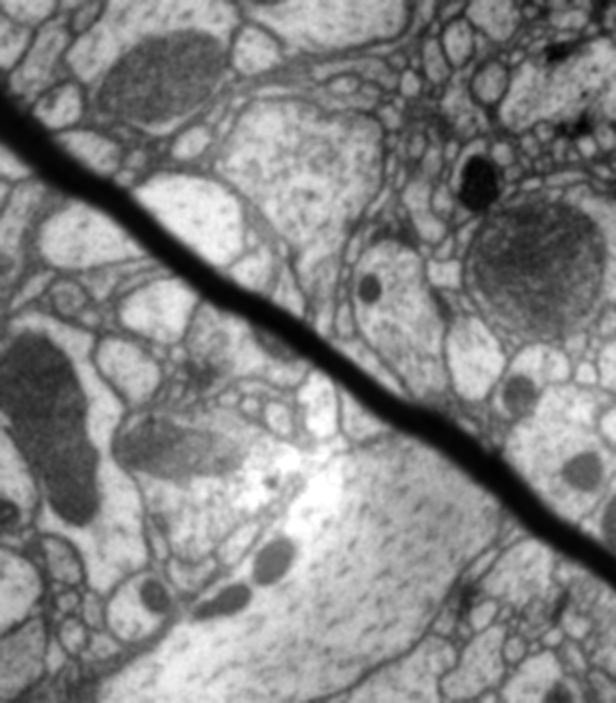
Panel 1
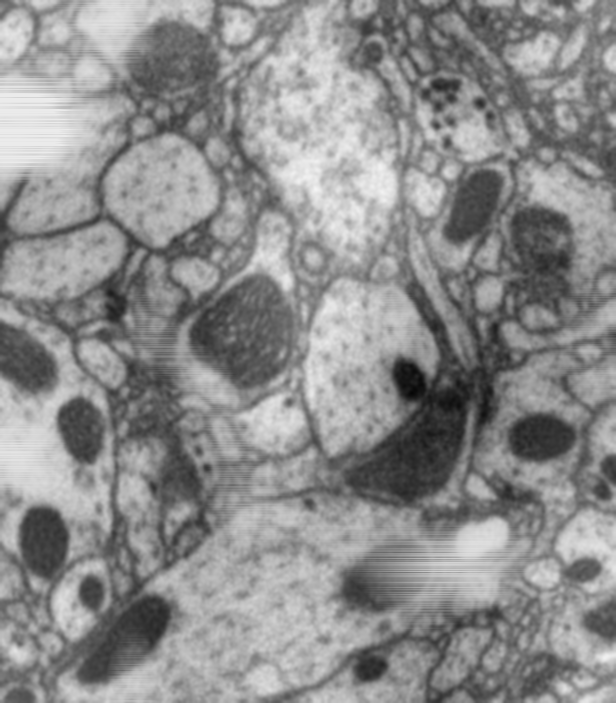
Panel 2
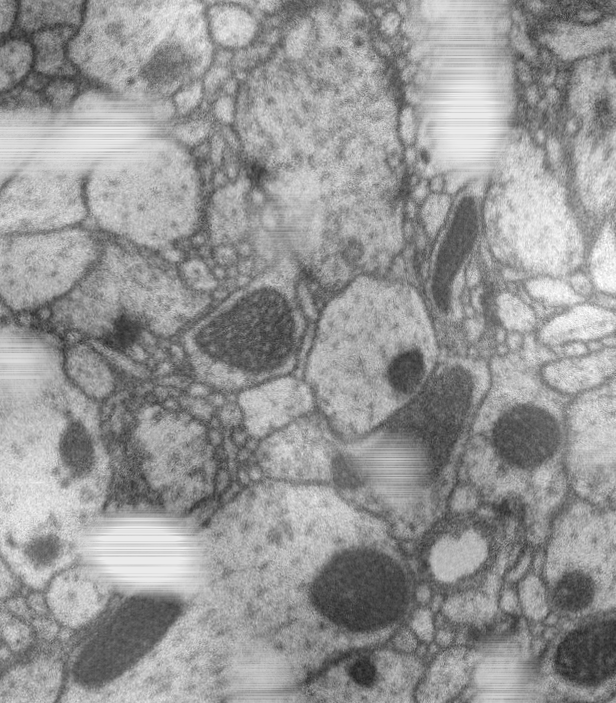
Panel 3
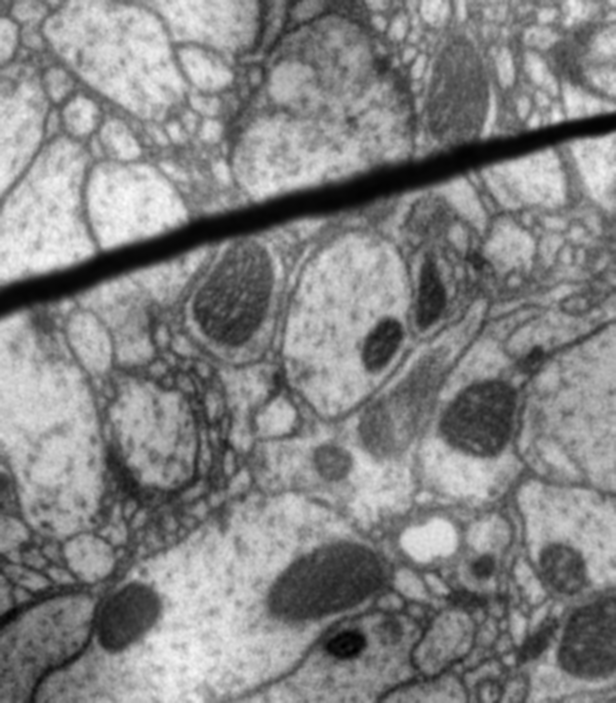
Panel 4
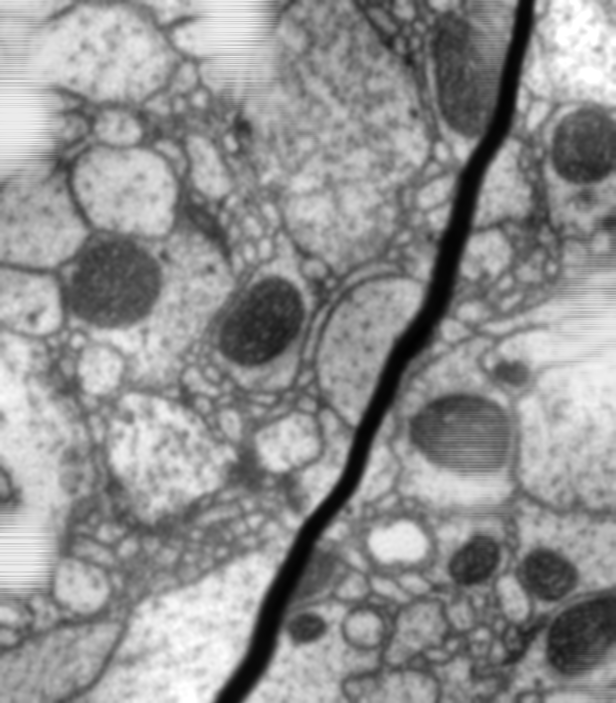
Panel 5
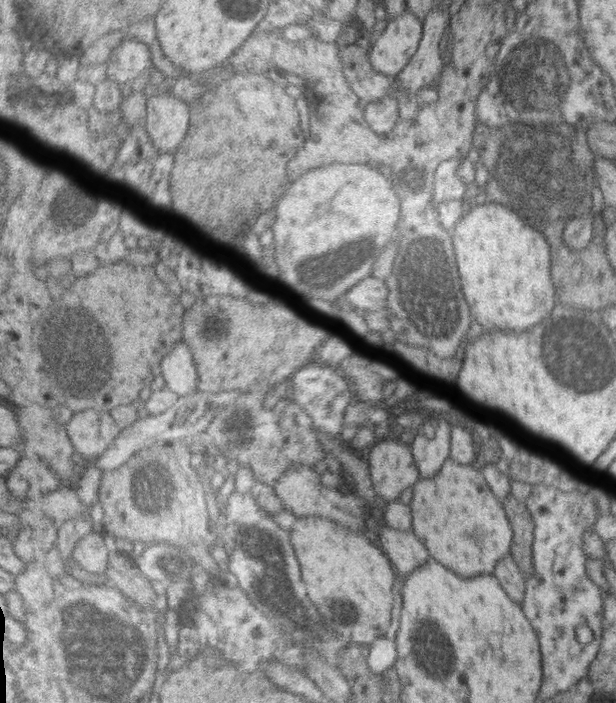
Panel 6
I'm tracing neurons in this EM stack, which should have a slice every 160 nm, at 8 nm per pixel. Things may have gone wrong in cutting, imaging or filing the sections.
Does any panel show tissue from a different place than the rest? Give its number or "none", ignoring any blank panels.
6

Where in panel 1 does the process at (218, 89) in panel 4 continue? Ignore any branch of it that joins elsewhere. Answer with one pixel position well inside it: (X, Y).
(256, 54)

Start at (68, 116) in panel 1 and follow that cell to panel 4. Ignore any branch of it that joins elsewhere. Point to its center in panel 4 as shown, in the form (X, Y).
(80, 116)

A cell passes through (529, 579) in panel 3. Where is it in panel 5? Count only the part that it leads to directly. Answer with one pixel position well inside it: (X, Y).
(513, 602)

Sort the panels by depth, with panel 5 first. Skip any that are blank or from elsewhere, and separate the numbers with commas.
5, 4, 3, 2, 1

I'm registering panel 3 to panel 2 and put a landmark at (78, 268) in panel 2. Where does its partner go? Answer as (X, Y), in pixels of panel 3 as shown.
(64, 260)

